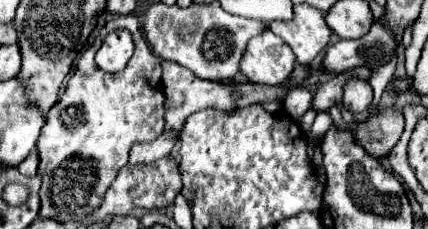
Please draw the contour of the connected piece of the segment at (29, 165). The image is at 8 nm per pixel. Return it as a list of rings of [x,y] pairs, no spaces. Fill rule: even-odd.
[[[34,147],[30,153],[28,153],[28,157],[22,161],[22,165],[20,165],[20,173],[24,173],[24,175],[36,175],[36,169],[38,169],[38,153],[36,153],[38,149]]]

